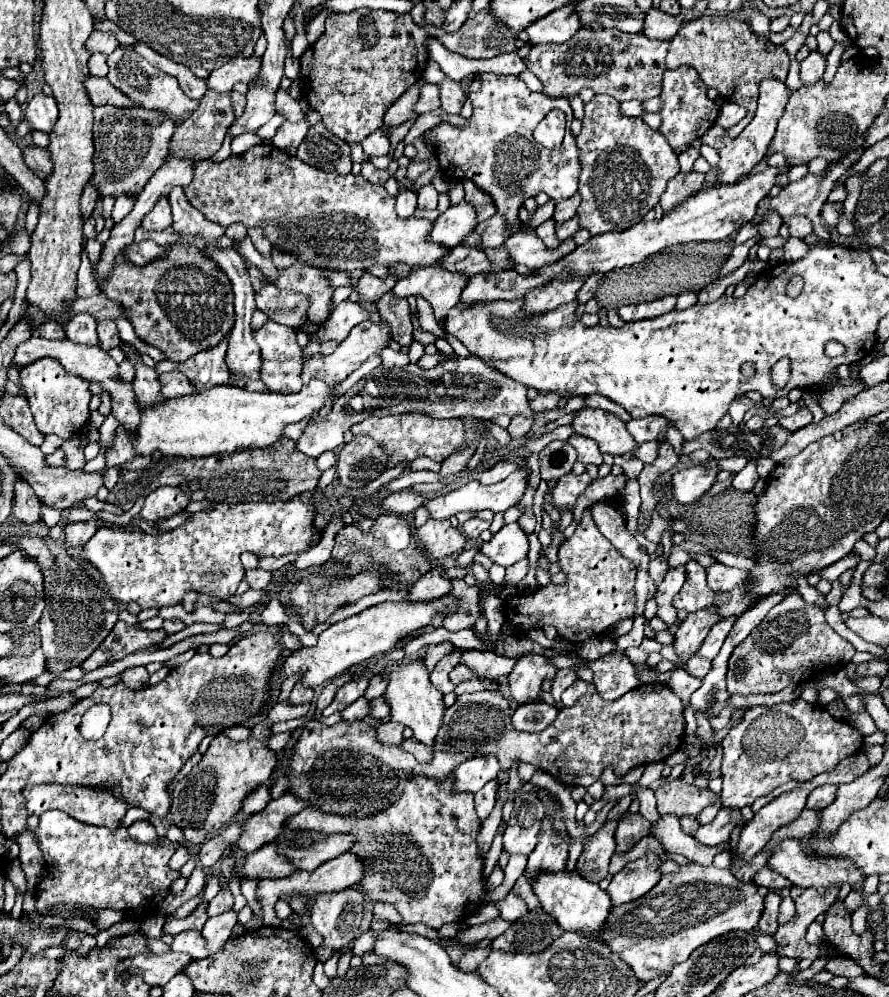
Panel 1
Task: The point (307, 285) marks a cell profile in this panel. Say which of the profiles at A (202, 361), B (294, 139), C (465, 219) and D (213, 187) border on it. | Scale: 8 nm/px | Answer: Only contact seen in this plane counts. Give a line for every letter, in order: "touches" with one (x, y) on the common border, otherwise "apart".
A: apart
B: apart
C: apart
D: touches (313, 264)

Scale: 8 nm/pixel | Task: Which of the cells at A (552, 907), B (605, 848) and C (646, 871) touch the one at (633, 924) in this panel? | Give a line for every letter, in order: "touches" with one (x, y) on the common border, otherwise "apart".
A: touches (605, 920)
B: apart
C: touches (641, 896)

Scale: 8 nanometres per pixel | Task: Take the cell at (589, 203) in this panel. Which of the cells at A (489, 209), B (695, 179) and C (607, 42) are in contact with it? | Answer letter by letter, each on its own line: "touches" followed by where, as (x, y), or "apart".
A: apart
B: touches (666, 185)
C: touches (609, 95)

